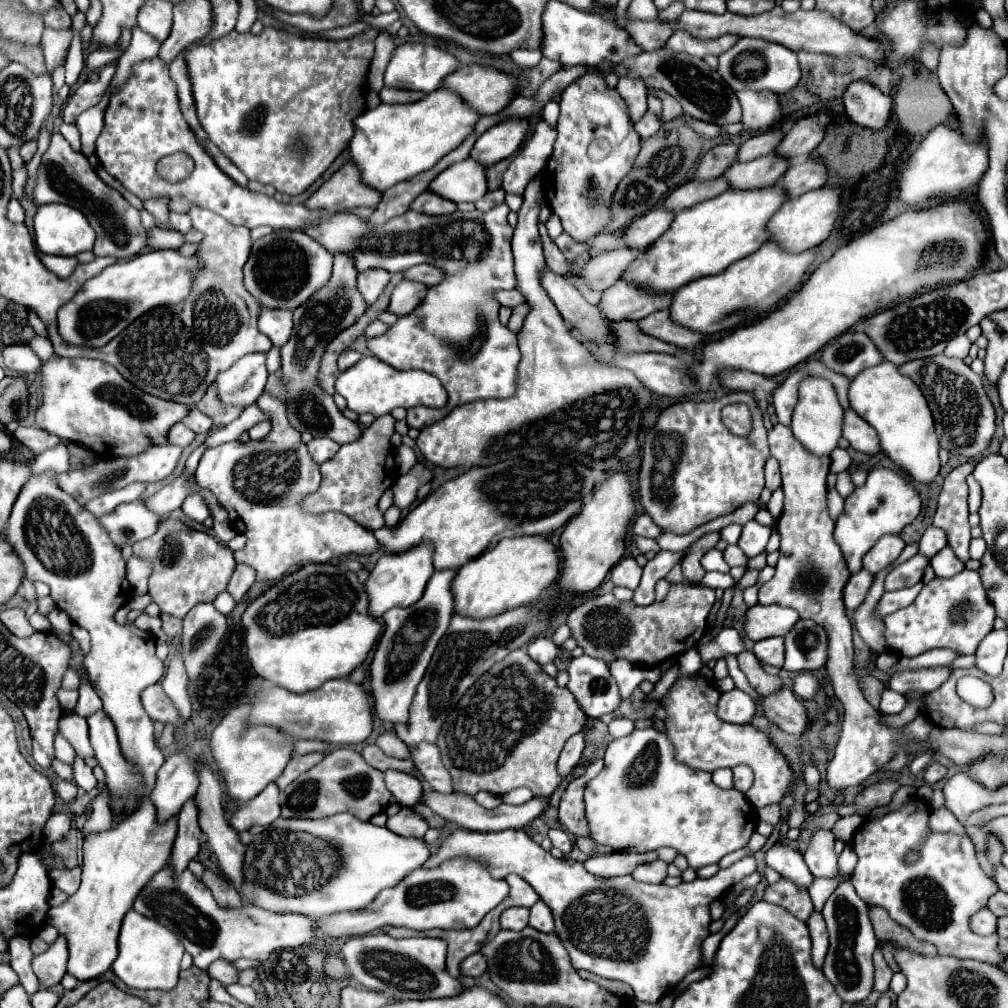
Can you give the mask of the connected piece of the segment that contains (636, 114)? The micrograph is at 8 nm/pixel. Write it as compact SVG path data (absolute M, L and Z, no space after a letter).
M622 76L618 80L618 86L616 86L618 94L626 100L628 104L628 110L630 110L630 118L636 122L640 120L640 116L644 116L644 112L648 110L648 104L646 104L646 86L642 80L636 80L636 78L630 78L630 76Z

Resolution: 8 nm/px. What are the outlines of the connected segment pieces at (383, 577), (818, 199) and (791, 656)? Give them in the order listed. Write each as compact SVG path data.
M420 542L420 546L414 546L414 548L398 552L398 554L384 554L376 562L376 566L366 582L366 592L370 596L370 616L380 618L386 610L390 610L394 606L412 606L414 602L418 602L424 594L424 588L426 588L430 576L434 574L432 554L434 554L432 542Z
M824 186L818 190L810 190L800 198L788 200L768 222L768 232L772 236L770 240L778 242L786 252L794 252L794 254L814 248L816 244L822 244L836 226L840 214L840 192L842 188Z
M798 620L784 636L784 670L812 672L824 668L828 660L828 636L820 624Z

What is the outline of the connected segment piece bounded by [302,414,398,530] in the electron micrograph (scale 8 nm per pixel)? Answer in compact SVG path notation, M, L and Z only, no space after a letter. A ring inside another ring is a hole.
M390 414L376 418L370 426L364 428L360 440L352 444L344 444L332 460L326 460L320 466L324 474L320 490L304 496L302 508L308 514L324 514L324 512L342 512L350 516L356 524L366 530L378 530L384 526L384 516L378 510L378 500L391 487L397 478L394 450L390 444L390 436L394 434L394 418Z

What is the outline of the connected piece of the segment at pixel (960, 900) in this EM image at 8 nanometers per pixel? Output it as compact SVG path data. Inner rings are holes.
M912 798L896 812L866 820L852 840L858 866L850 880L866 904L888 910L894 922L906 926L918 940L936 944L940 954L1002 966L1006 956L998 950L998 936L978 936L968 928L972 914L986 908L988 898L998 892L998 884L980 868L968 836L930 832L928 818L928 804ZM910 850L920 850L916 864L904 862Z

